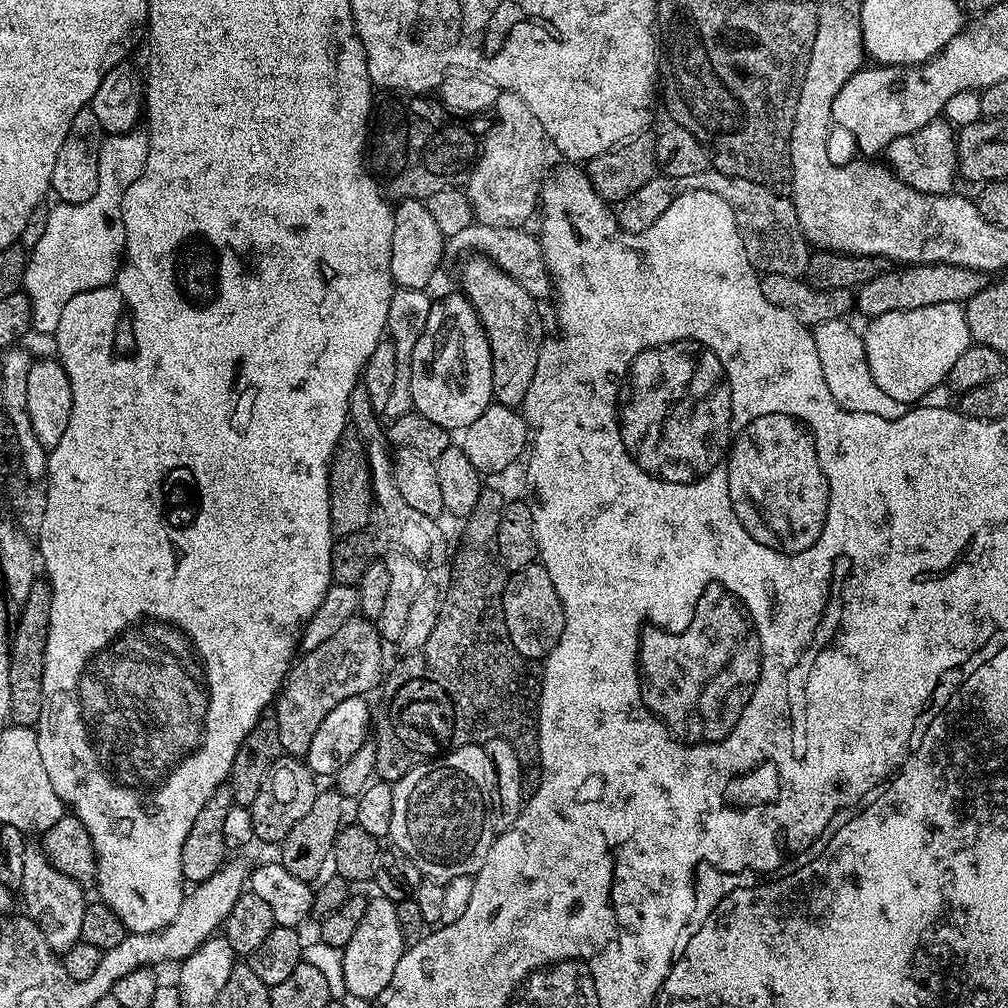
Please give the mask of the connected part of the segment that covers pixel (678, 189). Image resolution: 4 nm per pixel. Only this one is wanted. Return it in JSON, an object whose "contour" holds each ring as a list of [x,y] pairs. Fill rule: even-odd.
{"contour":[[[715,170],[686,178],[658,174],[653,180],[646,182],[642,190],[634,190],[634,194],[630,194],[630,198],[626,198],[619,205],[620,227],[625,232],[641,232],[654,226],[654,222],[658,222],[658,218],[666,214],[670,202],[674,202],[674,198],[690,190],[710,190],[731,206],[740,227],[740,237],[746,241],[748,260],[757,273],[798,277],[807,273],[810,245],[804,231],[800,229],[798,214],[791,199],[787,195],[779,196],[779,191],[770,189],[765,184],[755,184]]]}

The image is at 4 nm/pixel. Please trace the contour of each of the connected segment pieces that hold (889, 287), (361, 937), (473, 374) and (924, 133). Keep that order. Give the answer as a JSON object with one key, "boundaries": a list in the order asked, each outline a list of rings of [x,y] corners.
{"boundaries":[[[[914,264],[897,267],[897,272],[885,270],[878,278],[866,282],[855,293],[854,304],[864,318],[890,314],[894,310],[918,310],[922,306],[934,306],[936,303],[950,303],[952,301],[967,302],[974,294],[978,294],[988,283],[989,277],[978,269],[963,268],[962,266],[946,264]]],[[[379,894],[373,895],[366,906],[366,914],[362,914],[362,926],[354,930],[354,938],[342,949],[342,978],[346,982],[346,993],[349,997],[357,996],[360,1000],[372,1000],[383,996],[386,986],[390,986],[390,978],[394,978],[394,966],[402,958],[405,950],[402,930],[398,930],[398,914],[396,913],[397,901]]],[[[462,294],[437,299],[410,362],[410,398],[418,413],[449,430],[470,427],[493,403],[490,342],[474,306]]],[[[937,118],[922,126],[922,130],[890,142],[886,149],[887,163],[894,175],[915,192],[947,196],[958,181],[956,144],[957,133],[953,125],[944,118]]]]}

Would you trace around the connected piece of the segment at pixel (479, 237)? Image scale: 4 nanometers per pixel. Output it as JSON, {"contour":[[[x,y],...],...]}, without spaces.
{"contour":[[[473,222],[466,226],[466,230],[461,230],[459,234],[447,237],[446,248],[449,253],[468,252],[473,248],[473,253],[487,258],[493,264],[510,274],[514,282],[518,282],[529,292],[538,302],[543,301],[543,296],[551,297],[554,289],[552,287],[552,277],[548,274],[548,267],[544,261],[544,252],[540,249],[539,239],[532,236],[523,227],[507,228],[506,226],[486,226]]]}

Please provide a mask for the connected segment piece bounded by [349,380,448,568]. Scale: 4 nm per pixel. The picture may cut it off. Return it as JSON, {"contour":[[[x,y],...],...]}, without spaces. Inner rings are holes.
{"contour":[[[361,380],[356,384],[351,392],[351,402],[349,404],[349,417],[355,420],[359,425],[359,433],[361,437],[367,438],[366,446],[370,451],[368,455],[368,463],[371,466],[371,482],[373,496],[373,525],[375,533],[379,539],[390,544],[389,547],[406,555],[415,558],[425,566],[434,568],[434,566],[442,563],[446,558],[448,544],[442,532],[442,528],[433,517],[419,513],[412,506],[406,504],[402,499],[402,494],[398,491],[397,483],[394,482],[392,472],[391,453],[387,452],[387,435],[383,425],[379,424],[379,420],[375,416],[373,404],[370,402],[369,394],[366,386]]]}

